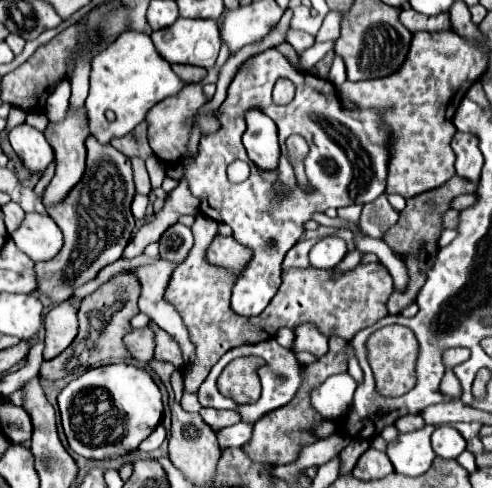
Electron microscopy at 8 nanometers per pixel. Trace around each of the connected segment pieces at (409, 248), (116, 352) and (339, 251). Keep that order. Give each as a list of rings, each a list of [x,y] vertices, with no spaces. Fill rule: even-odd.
[[[452,176],[448,180],[448,184],[442,184],[440,188],[434,188],[434,190],[428,190],[424,194],[418,194],[410,200],[406,200],[406,208],[400,212],[400,220],[394,224],[394,228],[390,228],[390,232],[386,232],[386,236],[382,238],[396,254],[404,256],[404,262],[406,262],[406,268],[410,272],[410,286],[406,292],[394,292],[388,300],[388,312],[390,314],[400,314],[400,310],[404,310],[408,304],[412,304],[416,300],[416,294],[418,294],[418,288],[422,288],[424,280],[426,280],[426,274],[420,266],[420,248],[428,248],[428,258],[432,258],[432,254],[436,252],[436,242],[438,242],[438,236],[442,232],[442,224],[440,224],[440,218],[442,214],[448,210],[448,204],[454,196],[460,196],[460,194],[466,194],[466,192],[476,192],[476,184],[470,182],[470,180],[464,180],[460,176]]]
[[[120,272],[116,274],[112,280],[108,280],[104,286],[100,286],[94,294],[86,296],[82,300],[82,306],[78,310],[78,320],[80,320],[80,332],[76,336],[76,340],[72,342],[72,346],[68,346],[62,354],[58,354],[56,358],[42,362],[40,366],[40,376],[46,380],[60,380],[68,374],[82,374],[88,368],[96,366],[102,360],[110,360],[110,358],[128,358],[126,354],[126,346],[122,344],[122,338],[126,336],[126,332],[130,332],[130,318],[138,314],[138,306],[136,300],[140,296],[140,284],[138,280],[134,280],[132,272]],[[94,326],[98,332],[98,338],[94,342]]]
[[[332,234],[332,236],[326,236],[326,238],[320,238],[314,248],[310,250],[310,264],[314,268],[334,268],[340,264],[340,260],[346,256],[346,242]]]

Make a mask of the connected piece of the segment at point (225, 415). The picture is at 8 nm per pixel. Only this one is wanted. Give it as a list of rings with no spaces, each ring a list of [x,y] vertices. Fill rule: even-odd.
[[[200,408],[200,416],[202,420],[206,420],[206,424],[210,424],[210,428],[214,432],[226,428],[226,426],[232,426],[232,424],[238,424],[240,422],[240,416],[238,412],[234,410],[214,410],[214,408]]]

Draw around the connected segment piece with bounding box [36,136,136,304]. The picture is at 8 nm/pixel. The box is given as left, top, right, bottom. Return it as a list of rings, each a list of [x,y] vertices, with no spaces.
[[[88,136],[86,150],[86,172],[82,180],[60,204],[46,208],[64,234],[64,246],[50,262],[36,264],[36,276],[38,292],[46,294],[52,302],[58,304],[72,298],[74,288],[96,278],[96,274],[106,264],[112,264],[122,256],[136,222],[130,210],[134,198],[130,160],[114,146],[100,144],[94,136]]]

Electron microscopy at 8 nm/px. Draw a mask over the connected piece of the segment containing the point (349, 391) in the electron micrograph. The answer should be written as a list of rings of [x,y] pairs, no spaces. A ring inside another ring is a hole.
[[[336,374],[312,392],[312,404],[324,418],[336,420],[350,412],[354,390],[356,382],[350,374]]]

